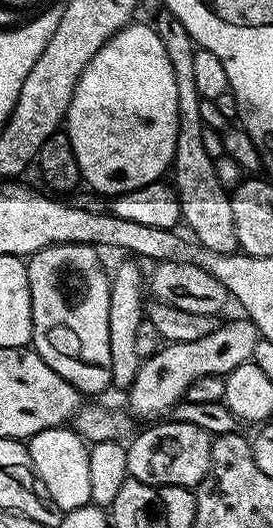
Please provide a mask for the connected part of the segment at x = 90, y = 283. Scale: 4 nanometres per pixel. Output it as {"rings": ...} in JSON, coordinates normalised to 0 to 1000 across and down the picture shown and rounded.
{"rings":[[[209,462],[110,483],[99,496],[121,661],[209,712],[253,720],[304,750],[363,746],[407,731],[407,530],[396,513],[377,513],[363,481],[352,468],[311,462]]]}

